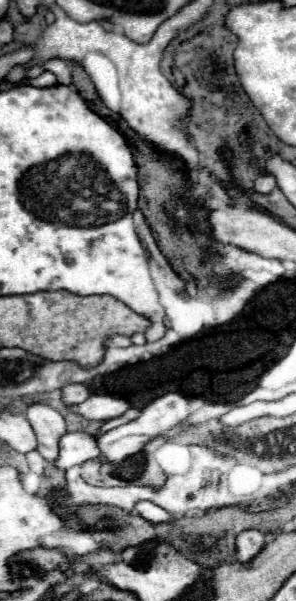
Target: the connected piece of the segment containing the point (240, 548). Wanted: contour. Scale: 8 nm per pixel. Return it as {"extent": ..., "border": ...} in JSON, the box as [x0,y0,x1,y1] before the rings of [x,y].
{"extent":[236,530,266,562],"border":[[[244,530],[236,536],[236,558],[238,562],[248,562],[266,544],[266,536],[260,530]]]}

